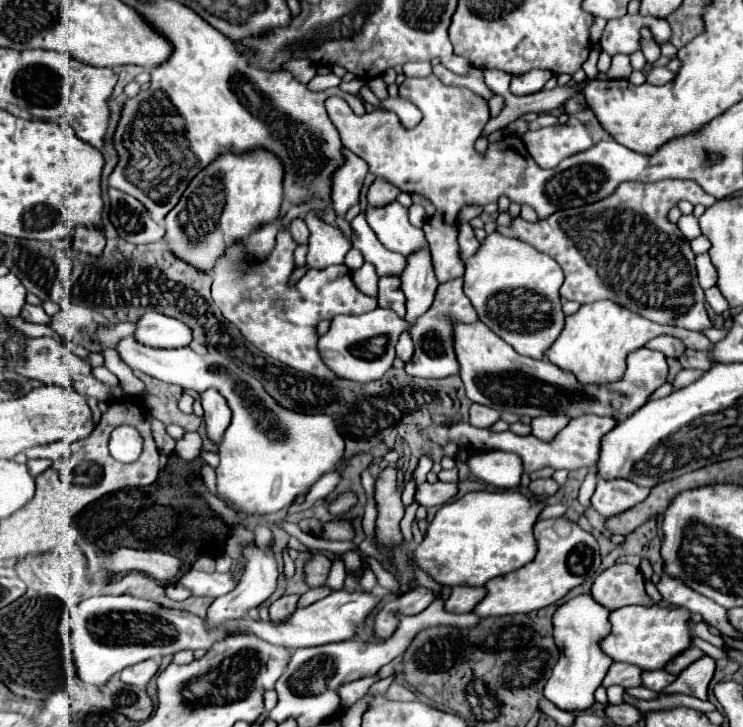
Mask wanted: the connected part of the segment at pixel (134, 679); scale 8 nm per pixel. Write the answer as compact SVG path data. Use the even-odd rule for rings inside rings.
M142 661L136 663L128 669L124 669L124 673L120 673L120 681L126 685L136 685L136 687L146 687L148 681L156 675L158 671L158 663L156 661Z

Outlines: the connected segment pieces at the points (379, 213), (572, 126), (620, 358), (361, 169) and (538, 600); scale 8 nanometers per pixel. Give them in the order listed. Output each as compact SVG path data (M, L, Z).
M396 201L386 207L368 207L366 221L380 239L380 243L390 251L408 257L412 251L428 249L422 229L410 225L408 209Z
M570 119L566 125L552 125L526 133L522 139L528 153L542 169L552 169L562 159L592 147L592 139L578 119Z
M596 301L592 305L582 305L574 315L566 317L566 327L558 341L548 349L548 359L560 369L572 371L580 383L608 383L618 381L626 369L626 355L644 347L650 339L658 335L674 335L682 340L686 348L707 351L712 347L710 340L703 334L688 331L672 325L658 325L614 301Z
M344 149L344 155L346 163L332 179L332 207L340 217L344 217L352 205L358 205L362 181L368 173L368 165L358 155L348 149Z
M546 519L536 521L534 537L538 543L536 557L518 571L512 571L504 577L494 577L488 581L488 593L472 609L478 617L496 617L496 615L514 615L514 613L530 613L552 605L560 597L564 597L570 589L584 583L590 575L594 575L600 567L600 553L596 539L582 531L576 523L560 519Z

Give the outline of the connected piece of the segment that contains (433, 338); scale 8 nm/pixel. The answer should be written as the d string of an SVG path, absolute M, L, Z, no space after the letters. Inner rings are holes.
M452 279L448 283L440 283L436 289L436 297L432 307L416 321L410 329L410 337L414 341L414 357L406 365L406 373L412 377L426 377L426 379L444 379L450 375L458 375L458 361L452 345L452 329L456 323L476 323L476 309L464 295L464 279Z

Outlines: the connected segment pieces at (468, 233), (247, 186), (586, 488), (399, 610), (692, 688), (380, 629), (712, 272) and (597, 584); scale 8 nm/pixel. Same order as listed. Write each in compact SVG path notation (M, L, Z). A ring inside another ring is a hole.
M462 223L460 225L458 245L460 245L460 259L462 261L466 261L468 257L472 257L472 253L476 253L476 249L480 249L478 239L474 237L474 229L468 223Z
M254 151L246 155L234 155L234 153L224 153L220 155L214 163L208 165L208 169L200 171L184 191L180 203L166 215L166 235L164 241L168 249L176 253L182 261L190 261L194 269L200 269L204 273L212 273L214 263L218 257L224 257L224 249L236 245L256 229L276 223L280 209L282 209L282 175L284 171L280 169L282 163L278 161L276 155L268 151Z
M592 469L592 471L586 475L586 479L584 479L582 487L580 487L580 503L582 503L584 507L590 505L590 497L592 497L592 493L594 493L594 489L596 489L596 479L598 479L598 473Z
M420 585L408 589L406 593L402 593L398 599L398 607L396 607L396 615L414 615L420 613L430 601L432 601L432 593Z
M702 655L692 665L688 665L678 675L678 679L664 689L664 693L686 693L698 699L706 699L706 689L714 677L714 671L716 671L716 659Z
M388 609L378 611L378 615L374 619L374 635L378 639L388 639L394 631L396 631L396 627L394 627L394 613L388 611Z
M708 253L696 257L696 269L698 269L698 279L700 279L700 287L702 287L702 289L708 289L708 287L716 285L716 281L718 281L718 271L716 271L716 267L712 265Z
M616 563L604 569L594 579L592 597L608 609L620 609L624 605L652 605L652 599L644 591L644 575L638 567L628 563Z

